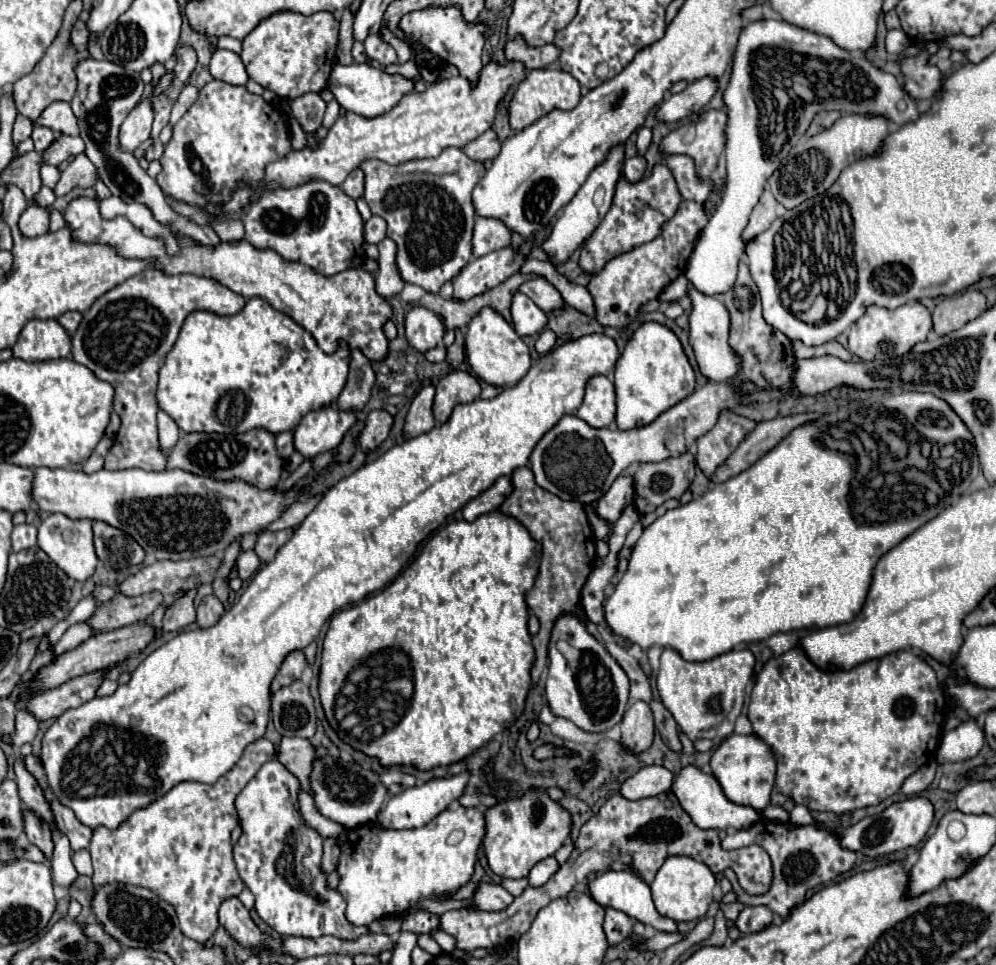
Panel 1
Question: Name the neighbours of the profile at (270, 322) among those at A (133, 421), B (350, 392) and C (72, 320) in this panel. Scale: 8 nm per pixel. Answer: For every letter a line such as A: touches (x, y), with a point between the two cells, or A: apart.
A: touches (177, 336)
B: touches (346, 379)
C: apart

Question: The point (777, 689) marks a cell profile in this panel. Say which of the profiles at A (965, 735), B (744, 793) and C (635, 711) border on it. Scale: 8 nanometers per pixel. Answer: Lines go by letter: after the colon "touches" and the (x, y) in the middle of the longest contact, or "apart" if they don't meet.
A: touches (937, 744)
B: touches (771, 753)
C: apart

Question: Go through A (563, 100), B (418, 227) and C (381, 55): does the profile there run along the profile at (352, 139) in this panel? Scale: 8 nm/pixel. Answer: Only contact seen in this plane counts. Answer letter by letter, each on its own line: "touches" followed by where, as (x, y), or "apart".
A: touches (521, 80)
B: touches (409, 160)
C: apart

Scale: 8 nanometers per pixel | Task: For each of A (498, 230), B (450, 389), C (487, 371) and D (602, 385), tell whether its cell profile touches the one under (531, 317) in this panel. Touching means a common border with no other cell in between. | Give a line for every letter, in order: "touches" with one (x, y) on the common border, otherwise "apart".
A: apart
B: apart
C: touches (515, 330)
D: apart

